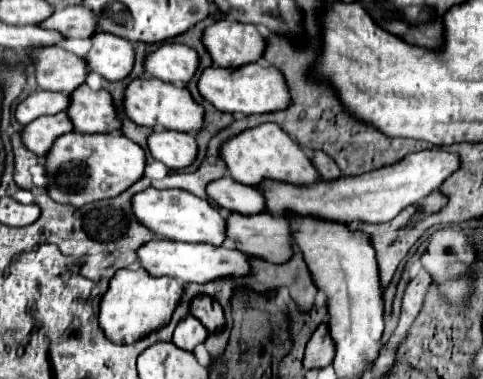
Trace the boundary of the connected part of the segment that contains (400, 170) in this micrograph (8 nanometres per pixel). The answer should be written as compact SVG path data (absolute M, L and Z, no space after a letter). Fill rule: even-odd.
M434 148L434 150L412 152L412 154L408 154L408 158L402 158L400 162L396 162L396 166L382 166L382 170L370 170L362 176L340 176L332 182L318 180L308 186L294 186L288 182L264 178L258 184L258 190L260 190L260 194L264 194L266 212L282 214L282 216L292 212L298 216L314 216L320 220L344 222L344 224L350 224L356 220L370 222L370 224L390 222L392 218L396 218L396 214L400 214L400 210L404 210L406 206L412 206L424 198L420 208L414 214L414 220L420 220L420 218L428 218L428 216L440 212L448 204L448 196L444 192L440 192L438 188L458 168L460 168L458 154Z

